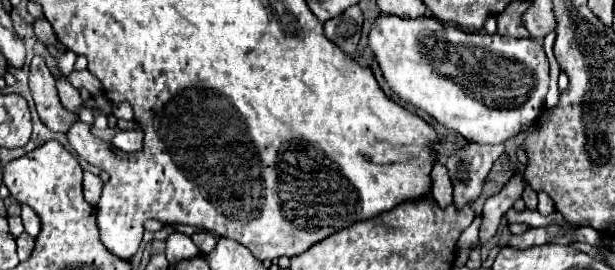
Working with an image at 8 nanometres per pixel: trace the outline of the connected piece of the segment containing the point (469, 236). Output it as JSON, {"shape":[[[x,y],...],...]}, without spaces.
{"shape":[[[477,216],[473,220],[473,224],[463,232],[463,236],[457,240],[457,250],[463,250],[463,248],[469,248],[469,250],[475,250],[479,248],[479,224],[481,224],[481,216]]]}

